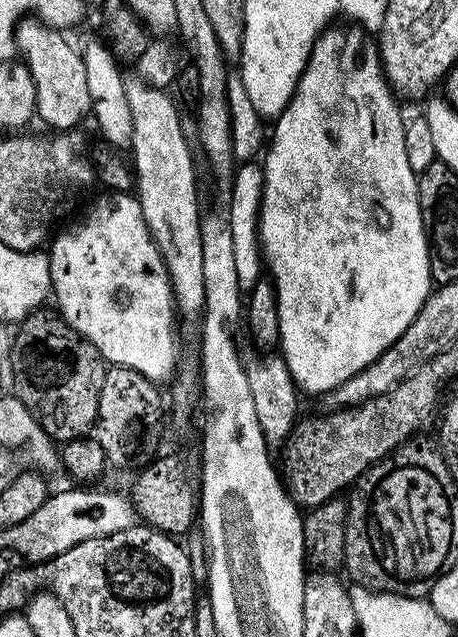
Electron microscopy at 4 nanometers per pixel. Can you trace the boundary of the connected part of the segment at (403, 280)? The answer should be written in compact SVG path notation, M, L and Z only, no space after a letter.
M336 24L328 25L327 29L320 34L318 41L311 50L311 55L307 61L305 72L301 76L301 80L295 89L295 95L291 97L291 103L279 113L278 118L274 119L273 126L275 131L270 131L269 144L271 147L266 147L267 159L262 159L261 165L263 169L263 198L260 200L259 219L258 219L258 244L261 247L262 261L265 263L266 269L271 269L269 274L270 281L275 284L277 292L277 312L279 313L279 341L278 345L283 346L281 349L281 357L287 362L287 367L291 373L291 378L295 382L296 387L304 395L316 394L322 396L328 394L333 388L337 388L345 380L349 380L349 376L353 376L357 372L361 372L373 360L377 360L383 353L389 349L395 341L405 332L405 328L409 328L409 324L413 324L413 320L417 316L417 312L421 312L421 308L425 304L427 297L431 295L433 283L431 281L431 253L427 247L427 233L423 227L423 217L421 216L421 204L419 203L419 179L413 172L413 168L409 168L409 155L405 153L405 117L399 111L399 106L396 95L393 93L390 84L383 76L383 61L379 58L379 47L376 39L372 37L368 31L360 28L355 24L347 24L351 26L335 26Z

